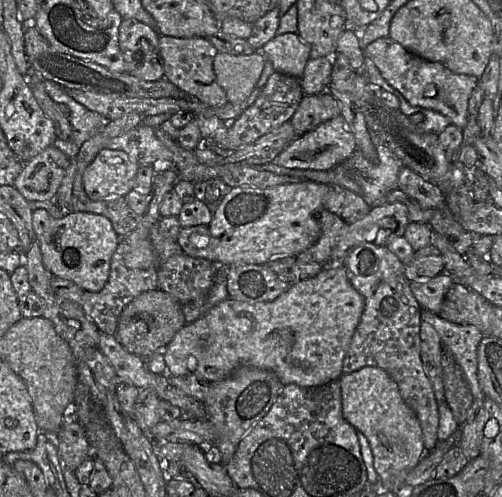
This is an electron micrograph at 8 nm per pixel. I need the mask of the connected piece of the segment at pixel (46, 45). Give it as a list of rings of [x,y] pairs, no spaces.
[[[24,23],[25,52],[30,65],[30,77],[39,76],[42,79],[53,81],[63,88],[88,91],[121,98],[173,98],[191,99],[176,85],[167,79],[159,81],[144,81],[128,73],[111,72],[106,67],[95,62],[80,59],[70,54],[56,50],[38,31],[33,23]]]

